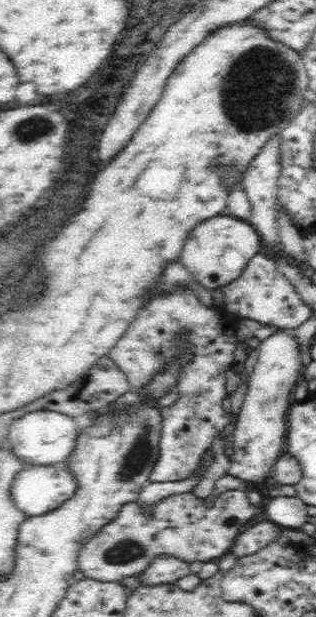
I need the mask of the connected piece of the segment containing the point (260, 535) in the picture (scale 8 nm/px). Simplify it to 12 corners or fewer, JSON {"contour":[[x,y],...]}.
{"contour":[[267,519],[238,534],[230,552],[238,558],[257,553],[281,535]]}

